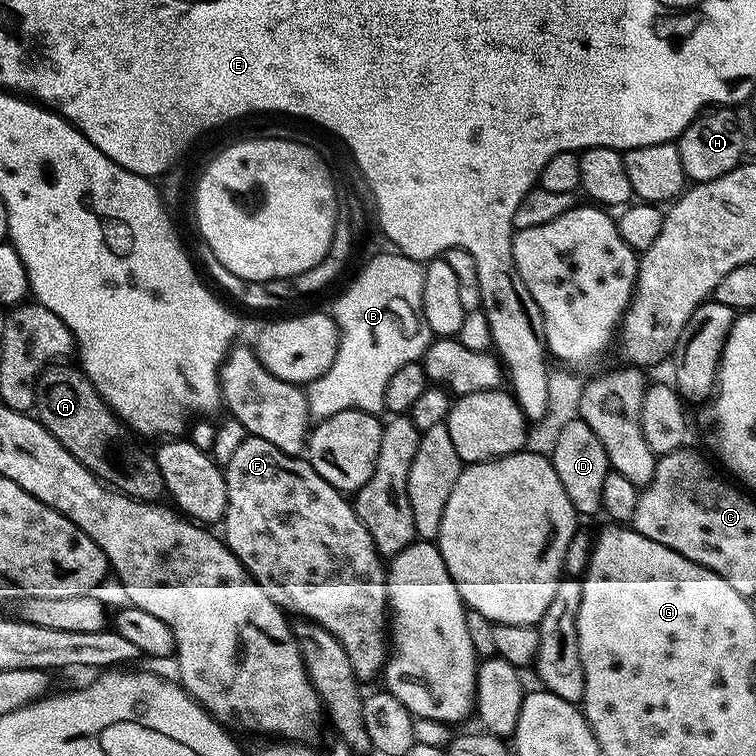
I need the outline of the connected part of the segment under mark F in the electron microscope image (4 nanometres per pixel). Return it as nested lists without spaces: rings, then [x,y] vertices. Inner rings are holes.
[[[245,435],[242,446],[238,446],[234,458],[230,458],[230,462],[223,465],[223,469],[228,505],[222,521],[222,529],[224,528],[222,539],[228,545],[228,549],[236,555],[238,562],[244,567],[244,571],[259,582],[262,590],[266,590],[266,594],[270,594],[272,601],[278,607],[283,608],[285,613],[297,612],[300,618],[305,621],[330,630],[330,634],[334,634],[334,638],[338,638],[338,642],[342,644],[342,650],[346,650],[346,658],[350,658],[350,666],[354,666],[354,674],[361,682],[368,682],[375,676],[377,679],[384,671],[386,657],[390,652],[389,645],[386,643],[386,609],[388,608],[386,564],[379,550],[374,546],[374,538],[370,538],[370,530],[366,530],[366,526],[362,526],[349,497],[334,486],[330,486],[330,482],[326,482],[326,478],[322,478],[322,474],[318,474],[318,470],[314,470],[314,466],[308,463],[303,455],[286,454],[278,446],[274,446],[274,442],[266,442],[266,438]]]

